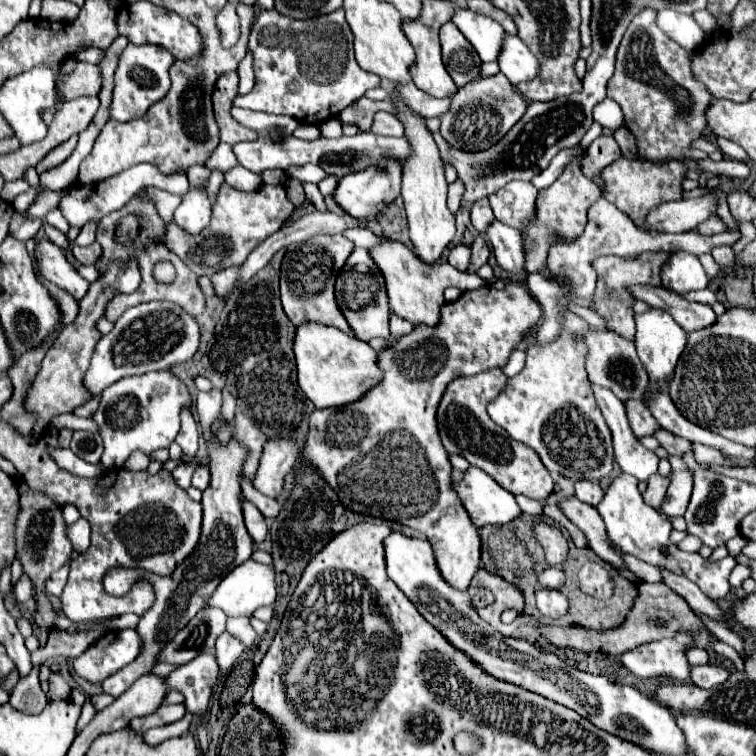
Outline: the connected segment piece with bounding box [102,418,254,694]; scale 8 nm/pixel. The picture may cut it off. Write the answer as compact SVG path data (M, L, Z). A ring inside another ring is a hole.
M220 418L218 424L212 426L210 440L206 440L208 458L210 458L210 464L208 464L210 466L210 484L202 496L204 520L202 520L202 536L200 536L196 550L176 568L176 572L170 578L160 578L156 574L144 576L142 570L126 570L126 568L114 568L104 578L104 590L108 594L112 590L132 588L140 580L150 582L156 592L154 606L140 618L140 624L136 628L138 634L142 636L144 652L132 664L128 664L126 668L122 668L120 672L116 672L114 676L110 676L102 682L102 690L108 694L122 694L126 688L130 688L138 680L138 676L142 676L144 672L150 672L152 666L156 664L154 660L156 660L158 650L168 640L172 640L178 630L182 630L190 622L190 618L204 606L204 600L214 592L214 588L222 582L222 578L226 574L230 574L232 568L246 562L254 550L254 542L248 536L246 526L244 526L244 514L242 514L244 494L242 494L242 486L240 486L240 480L244 476L242 464L244 464L244 458L248 456L248 452L246 452L246 446L242 446L236 438L230 438L228 444L222 444L218 440L218 426L220 424L232 426L230 420Z

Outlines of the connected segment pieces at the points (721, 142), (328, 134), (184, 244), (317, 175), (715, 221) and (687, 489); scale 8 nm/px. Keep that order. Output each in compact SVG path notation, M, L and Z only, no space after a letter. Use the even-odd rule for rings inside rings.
M718 137L717 145L725 156L732 159L744 161L748 158L748 155L742 147L728 139Z
M330 118L330 120L326 120L322 126L320 126L320 138L338 138L338 136L342 136L342 126L340 126L340 122L336 120L336 118Z
M222 184L212 210L210 224L198 236L190 236L172 222L170 226L166 226L166 246L172 252L176 252L194 274L212 276L224 268L240 266L246 260L246 256L256 248L256 244L280 230L280 226L292 214L292 210L294 206L288 202L282 186L264 184L258 190L244 192L228 184Z
M302 166L302 168L288 168L284 170L288 178L296 178L300 182L320 182L326 172L320 166Z
M710 216L706 222L698 226L698 230L702 234L718 234L718 232L724 232L724 222L718 216Z
M668 456L670 464L672 464L672 482L668 486L666 498L662 502L662 512L668 518L676 518L676 516L684 516L686 512L686 504L690 500L690 492L692 492L692 474L688 472L688 466L682 462L682 458L678 456Z

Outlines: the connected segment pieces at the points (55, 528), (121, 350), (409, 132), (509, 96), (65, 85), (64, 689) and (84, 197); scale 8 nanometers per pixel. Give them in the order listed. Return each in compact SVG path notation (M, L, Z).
M28 488L26 492L20 494L18 500L18 516L14 522L14 538L16 538L16 558L22 564L24 574L32 580L34 586L34 598L36 598L36 612L32 614L32 620L36 626L54 630L54 620L58 618L58 612L52 608L50 598L46 596L44 584L50 578L52 572L62 568L64 564L70 562L72 554L72 544L66 536L66 522L62 516L62 506L54 504L50 496L42 496L42 492L34 492Z
M146 302L132 306L118 318L112 332L102 336L96 344L84 386L92 396L98 396L120 378L146 374L148 370L166 370L184 360L190 360L196 354L198 344L198 324L180 306L172 302Z
M392 82L392 88L388 92L388 98L394 106L396 118L404 124L406 140L410 140L412 154L406 156L406 162L402 162L402 198L408 214L408 228L410 228L410 240L414 244L416 256L432 264L440 258L442 250L452 242L456 234L456 220L454 214L446 206L446 194L448 194L448 182L444 176L444 162L438 152L438 144L434 142L432 132L426 126L426 118L418 116L416 112L410 112L406 104L402 104L402 96L398 96L400 84Z
M504 74L480 78L480 80L466 84L456 94L450 112L440 116L440 120L442 120L440 132L442 132L444 140L448 144L452 144L452 148L466 150L466 152L468 150L480 152L480 150L486 150L486 148L498 144L498 140L502 140L502 136L522 118L522 114L526 112L526 106L528 106L526 100L510 86L510 82L506 80Z
M78 62L74 72L70 72L70 76L56 74L56 104L42 112L42 120L46 124L52 124L54 114L58 112L62 102L68 102L68 100L72 100L76 96L84 96L84 94L98 94L100 86L102 86L100 72L98 72L98 66L94 66L94 64Z
M52 672L52 676L50 676L48 698L50 700L68 700L70 698L70 686L68 686L68 682L60 674L56 674L56 672Z
M136 164L112 178L108 178L104 184L92 184L92 186L82 186L82 184L74 184L70 186L70 192L60 200L60 212L62 216L68 220L70 226L84 226L86 220L96 220L100 222L102 216L122 208L138 190L142 188L148 188L148 186L154 186L154 188L162 188L162 190L168 190L168 192L174 192L176 196L184 196L188 192L188 180L186 180L186 174L184 172L178 172L178 174L172 174L172 176L166 176L162 174L156 166L152 164Z

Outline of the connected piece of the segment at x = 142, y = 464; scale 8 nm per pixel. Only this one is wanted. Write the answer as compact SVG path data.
M134 452L134 456L130 456L130 458L126 460L124 468L130 468L132 472L136 472L136 470L146 470L148 462L150 462L150 458L148 458L146 454L142 454L142 452Z

